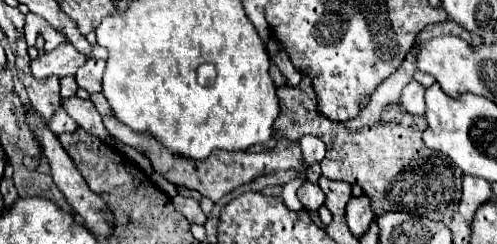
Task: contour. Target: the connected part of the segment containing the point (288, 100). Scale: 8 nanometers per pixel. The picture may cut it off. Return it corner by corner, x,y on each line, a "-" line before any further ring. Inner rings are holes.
303,78
295,88
277,90
281,112
275,120
275,134
267,146
253,146
251,152
271,150
283,136
287,140
299,140
305,134
317,136
327,144
327,154
321,160
323,176
329,180
355,182
373,200
373,210
383,212
415,212
419,216
431,218
435,222
449,222
461,202
461,182
463,172
457,170
449,160
433,150
429,150
421,136
427,130
423,116
413,118
411,114
401,114
397,106
389,106
381,120
373,126
365,126
359,132
349,132
345,124
335,124
325,118
315,116
315,98
309,80

